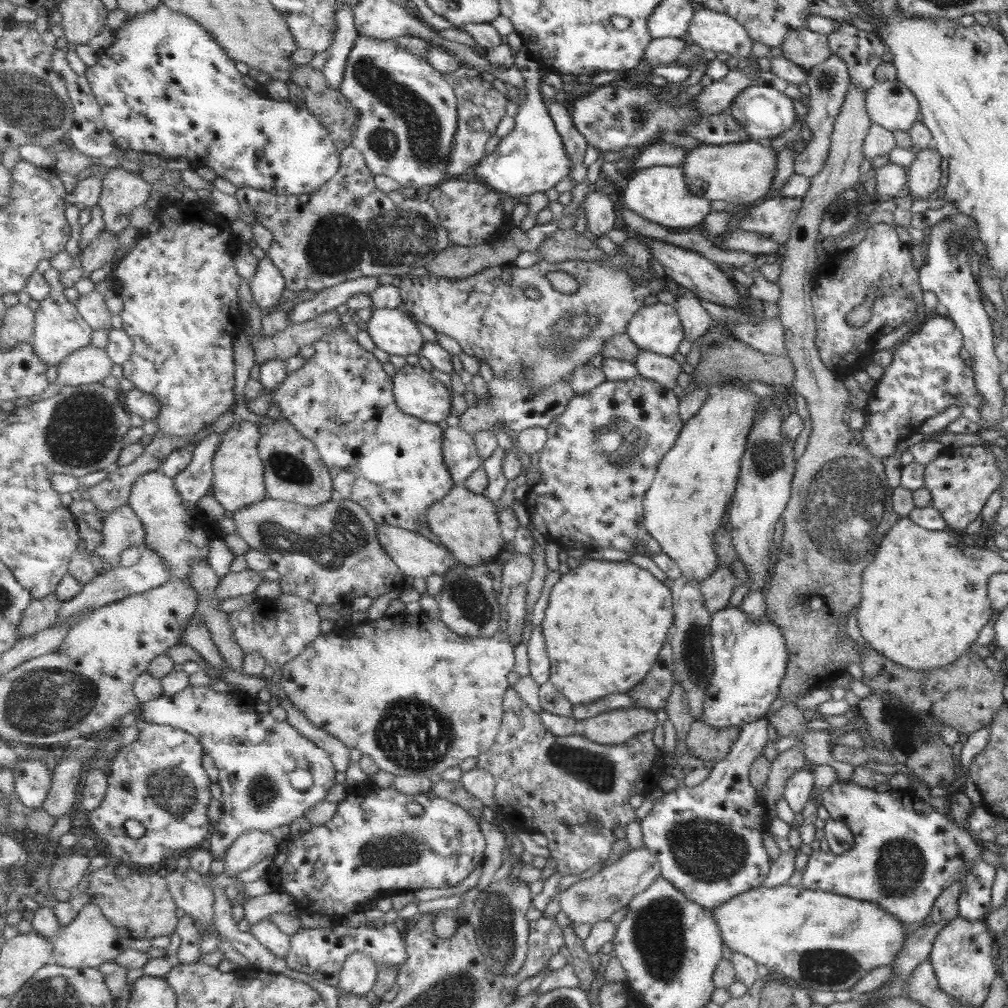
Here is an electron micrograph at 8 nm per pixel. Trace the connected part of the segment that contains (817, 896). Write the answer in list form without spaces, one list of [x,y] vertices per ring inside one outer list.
[[[788,884],[748,890],[710,912],[719,924],[720,935],[730,952],[752,958],[757,964],[764,964],[771,973],[778,972],[792,978],[799,986],[822,992],[851,990],[870,970],[891,965],[907,936],[902,923],[870,902]]]

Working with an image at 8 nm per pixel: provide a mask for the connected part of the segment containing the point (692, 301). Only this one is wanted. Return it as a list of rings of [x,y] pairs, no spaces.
[[[686,294],[677,299],[676,305],[683,318],[687,339],[692,343],[698,342],[700,336],[704,336],[710,328],[711,317],[707,310],[698,297],[688,298]]]

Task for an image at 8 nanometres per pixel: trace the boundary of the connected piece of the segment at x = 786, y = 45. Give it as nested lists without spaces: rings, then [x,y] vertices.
[[[808,27],[788,31],[780,48],[783,58],[805,70],[820,65],[832,55],[827,36]]]

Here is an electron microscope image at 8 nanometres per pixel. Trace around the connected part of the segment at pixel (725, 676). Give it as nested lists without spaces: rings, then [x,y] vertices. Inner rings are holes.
[[[726,606],[712,614],[710,632],[715,668],[704,697],[702,721],[712,728],[730,728],[730,726],[744,726],[756,719],[762,719],[770,704],[778,698],[780,683],[785,676],[786,663],[788,663],[788,650],[780,628],[768,616],[754,620],[748,618],[748,614],[744,614],[740,608]]]

